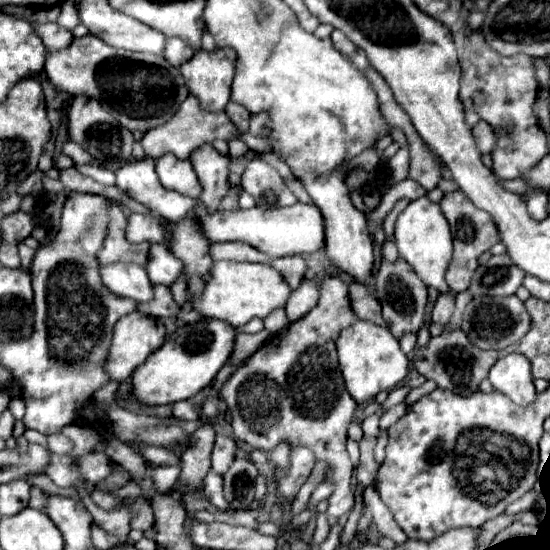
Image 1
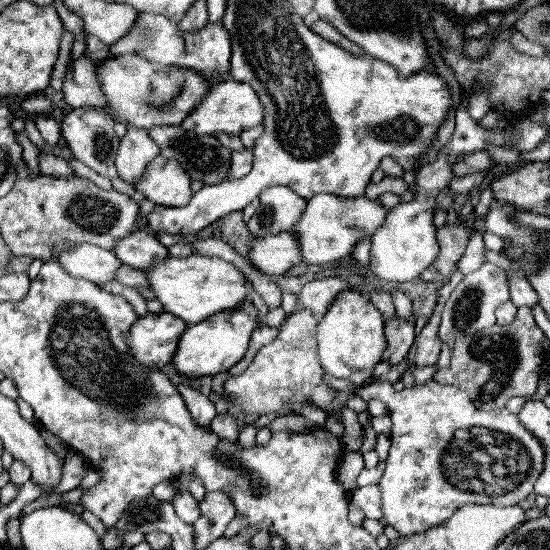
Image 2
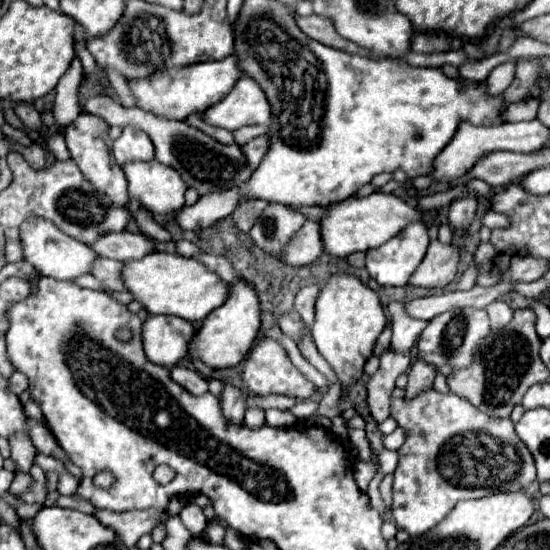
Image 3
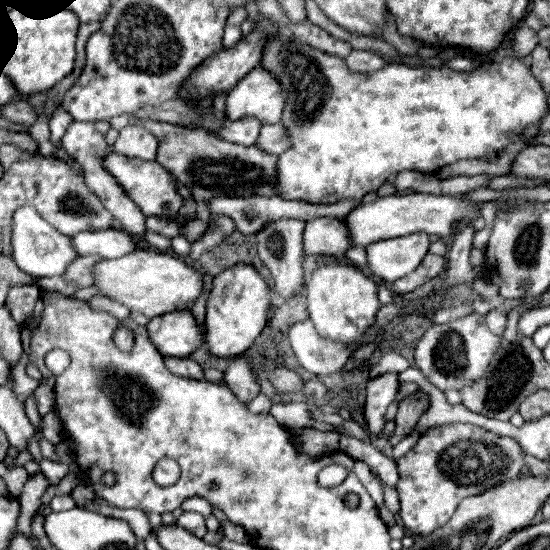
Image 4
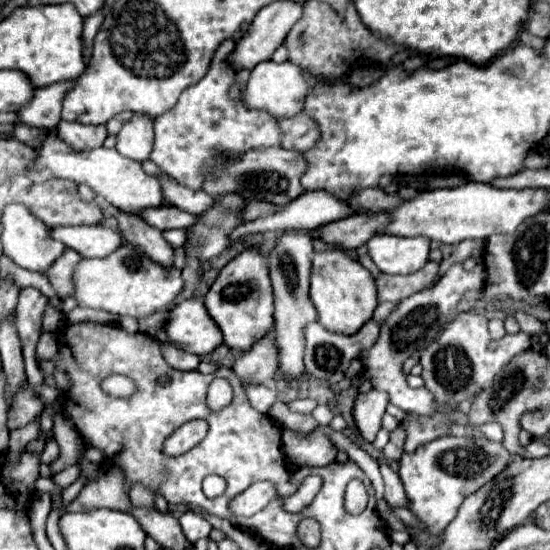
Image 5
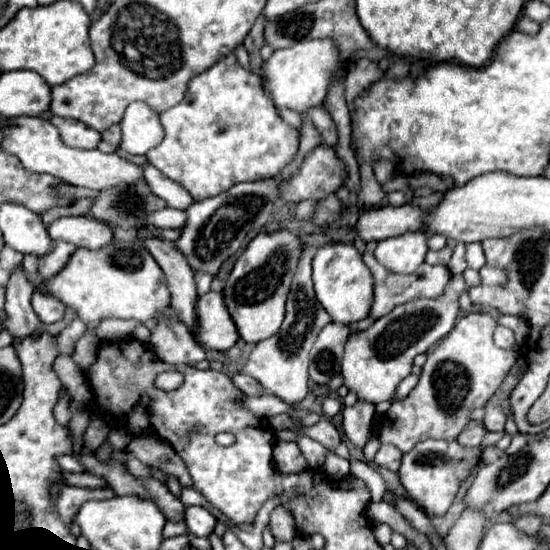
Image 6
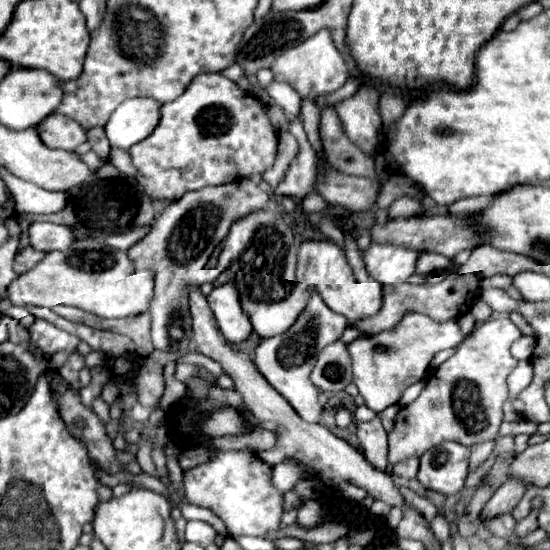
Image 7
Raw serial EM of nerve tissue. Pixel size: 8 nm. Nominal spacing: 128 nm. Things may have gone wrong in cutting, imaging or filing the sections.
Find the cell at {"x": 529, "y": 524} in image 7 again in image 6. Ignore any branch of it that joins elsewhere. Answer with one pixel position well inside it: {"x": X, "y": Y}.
{"x": 529, "y": 524}

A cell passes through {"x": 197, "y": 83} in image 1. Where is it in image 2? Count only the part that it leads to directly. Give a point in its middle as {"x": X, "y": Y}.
{"x": 154, "y": 38}

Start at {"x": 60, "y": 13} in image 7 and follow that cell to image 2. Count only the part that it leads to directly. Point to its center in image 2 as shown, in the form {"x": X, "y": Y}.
{"x": 10, "y": 54}

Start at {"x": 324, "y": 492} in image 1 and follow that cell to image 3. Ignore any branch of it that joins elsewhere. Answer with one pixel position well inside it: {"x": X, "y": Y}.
{"x": 389, "y": 459}

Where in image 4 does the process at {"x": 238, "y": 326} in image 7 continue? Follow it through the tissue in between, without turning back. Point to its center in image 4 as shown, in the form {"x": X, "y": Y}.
{"x": 177, "y": 334}

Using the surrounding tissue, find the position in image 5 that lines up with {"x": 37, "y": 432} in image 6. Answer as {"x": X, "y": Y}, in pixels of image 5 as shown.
{"x": 37, "y": 434}

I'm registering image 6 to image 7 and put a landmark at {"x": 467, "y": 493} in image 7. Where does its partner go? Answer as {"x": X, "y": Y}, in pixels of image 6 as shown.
{"x": 451, "y": 497}

